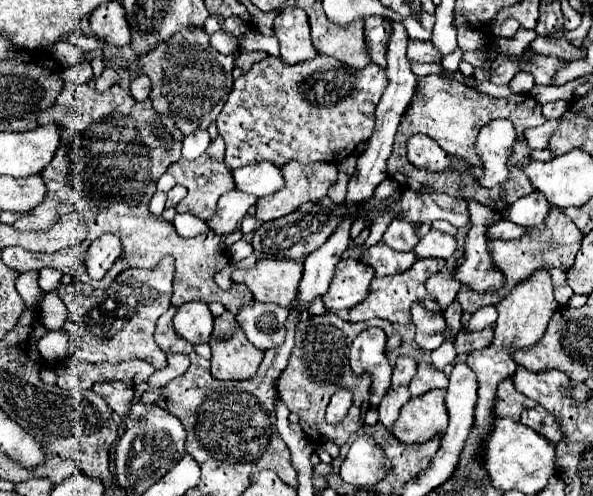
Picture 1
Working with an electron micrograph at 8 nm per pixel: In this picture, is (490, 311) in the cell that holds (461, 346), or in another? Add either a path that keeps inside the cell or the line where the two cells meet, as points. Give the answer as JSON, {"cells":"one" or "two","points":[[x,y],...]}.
{"cells":"two","points":[[463,329],[468,332],[477,332],[482,331],[484,328],[487,328],[488,326],[496,326]]}

